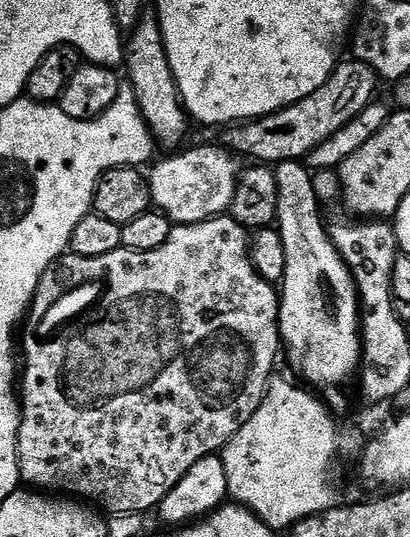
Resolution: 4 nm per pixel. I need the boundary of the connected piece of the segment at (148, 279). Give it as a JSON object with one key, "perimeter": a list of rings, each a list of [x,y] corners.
{"perimeter":[[[229,214],[213,216],[212,219],[205,220],[204,222],[179,224],[171,227],[170,233],[168,234],[168,242],[164,242],[164,246],[156,246],[156,250],[148,250],[147,252],[130,252],[127,248],[121,247],[118,251],[112,253],[112,258],[120,258],[120,260],[118,260],[118,264],[114,262],[114,266],[116,266],[114,268],[114,274],[116,274],[114,282],[112,282],[112,276],[102,276],[104,278],[104,280],[101,280],[101,282],[104,282],[104,294],[92,295],[91,304],[86,304],[84,308],[80,308],[78,312],[74,312],[72,316],[64,318],[52,330],[48,330],[48,332],[28,332],[28,335],[25,337],[26,364],[24,360],[24,371],[20,376],[22,421],[20,422],[20,430],[18,431],[18,474],[25,483],[26,480],[30,483],[27,485],[31,489],[45,490],[50,494],[65,494],[67,497],[77,498],[79,501],[89,502],[91,505],[97,506],[106,514],[113,514],[115,512],[141,512],[146,514],[149,513],[149,508],[151,510],[158,508],[162,499],[184,478],[184,474],[188,473],[188,470],[191,470],[196,462],[199,462],[206,455],[221,453],[222,449],[226,447],[226,444],[236,434],[236,430],[240,430],[240,426],[244,426],[244,422],[248,422],[248,418],[252,418],[252,414],[256,414],[256,406],[260,406],[260,402],[266,393],[266,388],[275,375],[274,363],[277,362],[278,356],[280,360],[280,337],[278,334],[278,306],[280,296],[276,291],[275,285],[264,282],[264,278],[260,278],[260,274],[252,262],[252,258],[250,257],[250,236],[248,235],[247,228],[240,222],[236,222],[233,216]]]}

